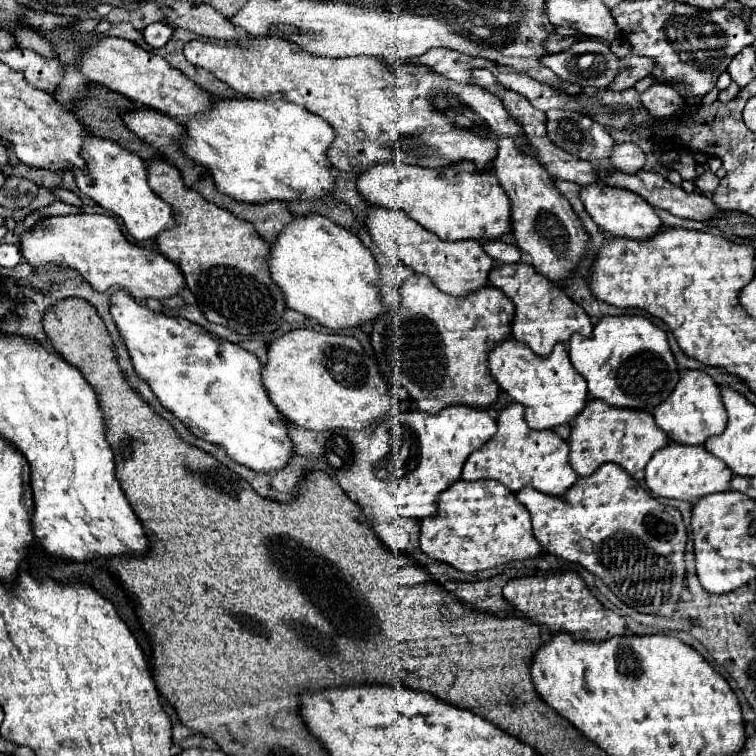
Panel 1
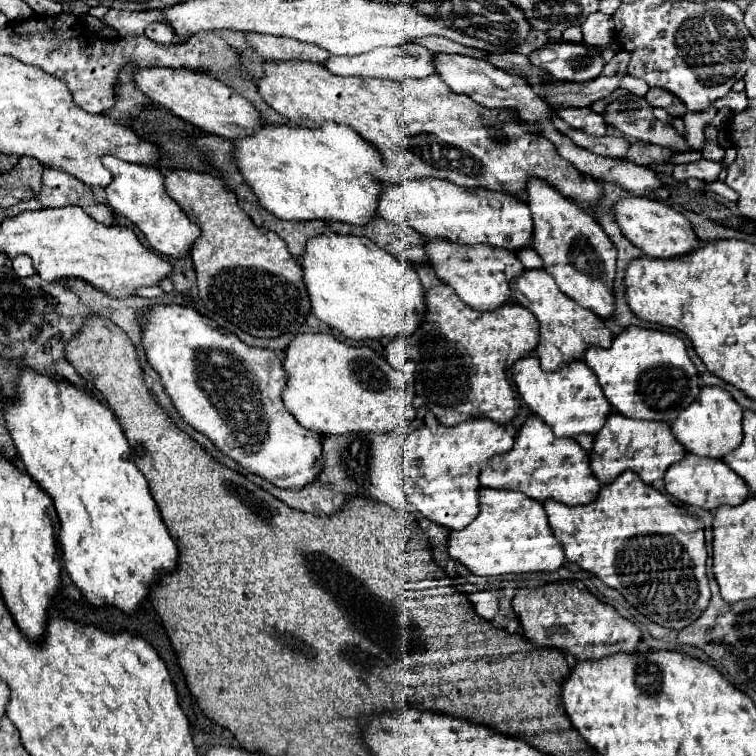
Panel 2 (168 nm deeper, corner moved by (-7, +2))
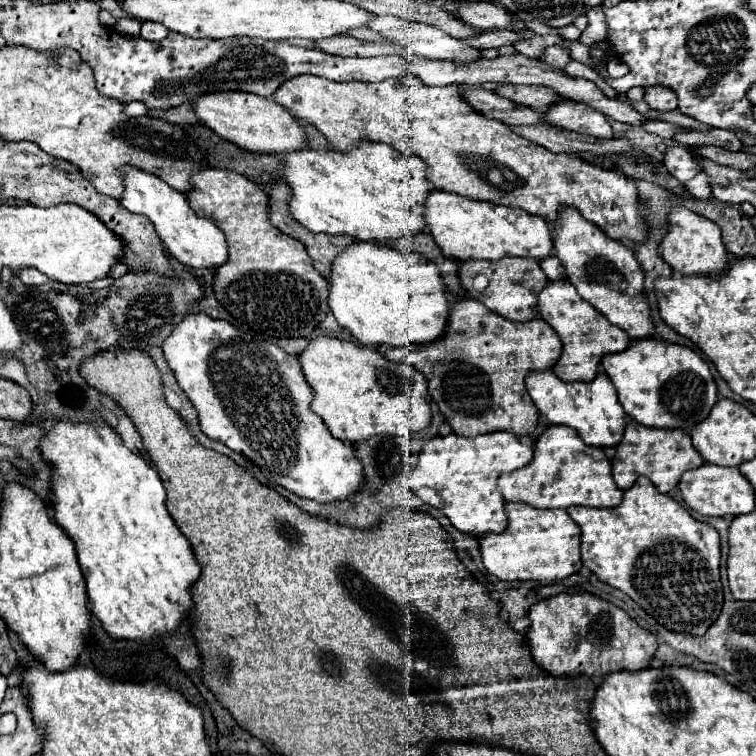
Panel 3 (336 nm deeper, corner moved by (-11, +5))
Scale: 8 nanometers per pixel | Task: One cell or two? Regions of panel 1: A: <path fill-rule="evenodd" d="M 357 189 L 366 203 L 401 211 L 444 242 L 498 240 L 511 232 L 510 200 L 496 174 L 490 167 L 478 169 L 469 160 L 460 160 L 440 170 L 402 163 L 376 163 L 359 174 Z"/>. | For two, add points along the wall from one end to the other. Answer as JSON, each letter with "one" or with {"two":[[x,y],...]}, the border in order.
{"A":"one"}

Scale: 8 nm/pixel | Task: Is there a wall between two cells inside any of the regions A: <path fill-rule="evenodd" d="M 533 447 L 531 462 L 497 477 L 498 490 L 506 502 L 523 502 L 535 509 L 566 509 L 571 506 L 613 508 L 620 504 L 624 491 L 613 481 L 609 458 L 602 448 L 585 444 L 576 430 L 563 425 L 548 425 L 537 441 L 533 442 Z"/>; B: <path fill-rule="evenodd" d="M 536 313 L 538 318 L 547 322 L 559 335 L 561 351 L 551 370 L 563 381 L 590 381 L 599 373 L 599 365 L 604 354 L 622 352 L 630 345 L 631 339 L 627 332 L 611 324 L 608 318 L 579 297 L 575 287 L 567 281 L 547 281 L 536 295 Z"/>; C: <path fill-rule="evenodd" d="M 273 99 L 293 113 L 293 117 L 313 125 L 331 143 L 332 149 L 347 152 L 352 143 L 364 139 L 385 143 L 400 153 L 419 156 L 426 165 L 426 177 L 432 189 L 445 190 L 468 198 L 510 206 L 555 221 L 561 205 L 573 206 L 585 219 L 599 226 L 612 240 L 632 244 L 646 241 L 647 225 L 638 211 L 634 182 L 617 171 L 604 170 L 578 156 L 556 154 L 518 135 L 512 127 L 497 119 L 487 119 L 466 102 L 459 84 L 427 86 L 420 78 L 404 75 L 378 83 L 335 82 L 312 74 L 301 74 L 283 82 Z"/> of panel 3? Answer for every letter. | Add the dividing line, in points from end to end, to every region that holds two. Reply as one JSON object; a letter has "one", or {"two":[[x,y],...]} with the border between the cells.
{"A":"one","B":"one","C":"one"}

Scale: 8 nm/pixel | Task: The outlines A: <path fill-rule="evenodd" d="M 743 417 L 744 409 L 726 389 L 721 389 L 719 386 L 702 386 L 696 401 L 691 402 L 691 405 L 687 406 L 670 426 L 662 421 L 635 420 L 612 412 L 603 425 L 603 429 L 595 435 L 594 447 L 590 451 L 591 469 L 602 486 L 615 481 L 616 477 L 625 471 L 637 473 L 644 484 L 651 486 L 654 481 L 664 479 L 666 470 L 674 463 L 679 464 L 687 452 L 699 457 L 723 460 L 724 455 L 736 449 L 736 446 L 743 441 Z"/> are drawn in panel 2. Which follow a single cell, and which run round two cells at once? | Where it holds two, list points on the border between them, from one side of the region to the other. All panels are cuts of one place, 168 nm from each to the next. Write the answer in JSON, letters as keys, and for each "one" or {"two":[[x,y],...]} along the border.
{"A":{"two":[[670,425],[675,438],[688,451]]}}

